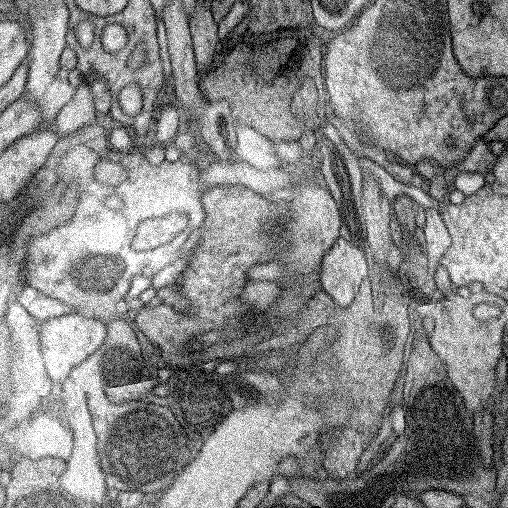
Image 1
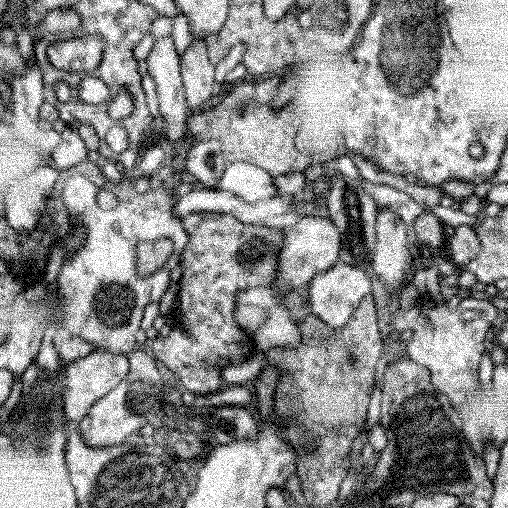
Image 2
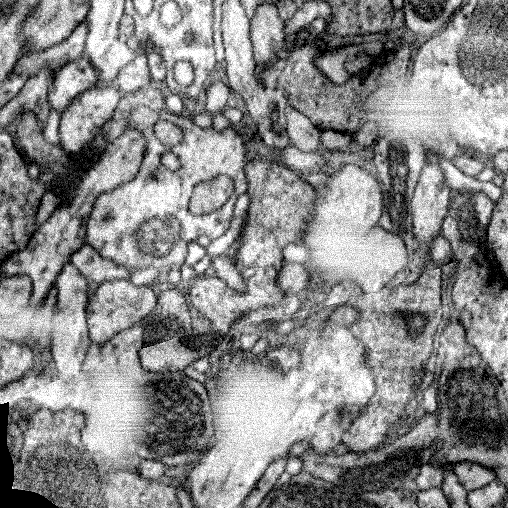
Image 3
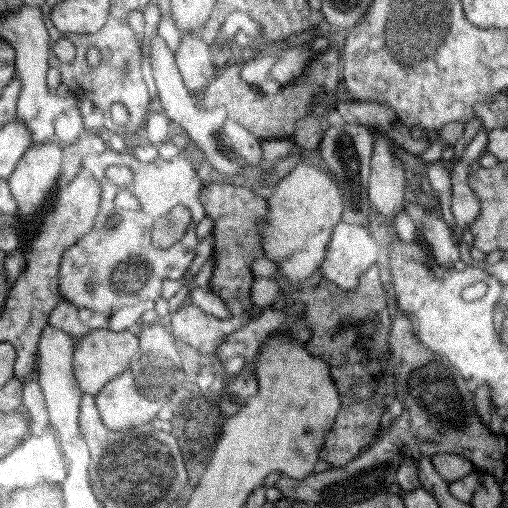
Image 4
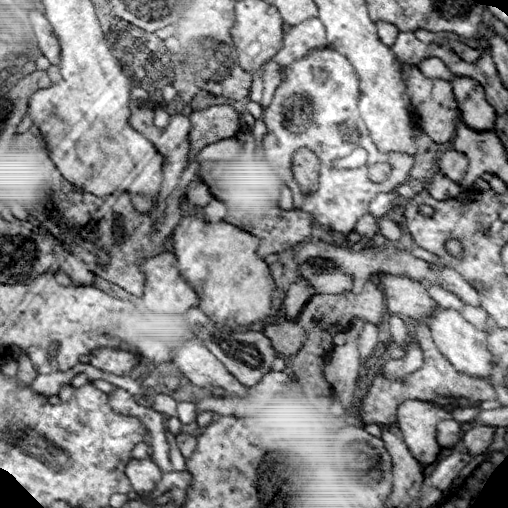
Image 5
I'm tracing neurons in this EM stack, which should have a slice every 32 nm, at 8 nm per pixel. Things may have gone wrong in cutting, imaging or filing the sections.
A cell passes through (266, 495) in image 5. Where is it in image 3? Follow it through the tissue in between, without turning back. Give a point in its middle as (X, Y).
(485, 77)

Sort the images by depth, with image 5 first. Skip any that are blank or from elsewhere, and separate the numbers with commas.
5, 4, 3, 1, 2

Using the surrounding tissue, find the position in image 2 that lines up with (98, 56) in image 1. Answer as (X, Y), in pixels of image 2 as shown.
(78, 108)

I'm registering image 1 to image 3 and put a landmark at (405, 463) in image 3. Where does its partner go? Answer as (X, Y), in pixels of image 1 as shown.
(381, 490)

